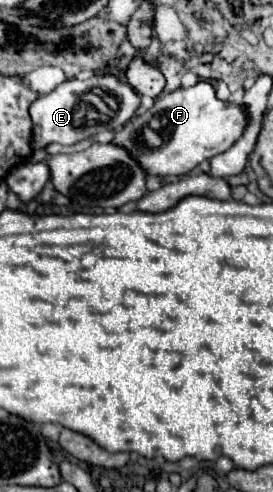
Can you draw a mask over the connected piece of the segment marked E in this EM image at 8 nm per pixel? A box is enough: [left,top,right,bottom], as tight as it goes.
[29,74,141,148]

